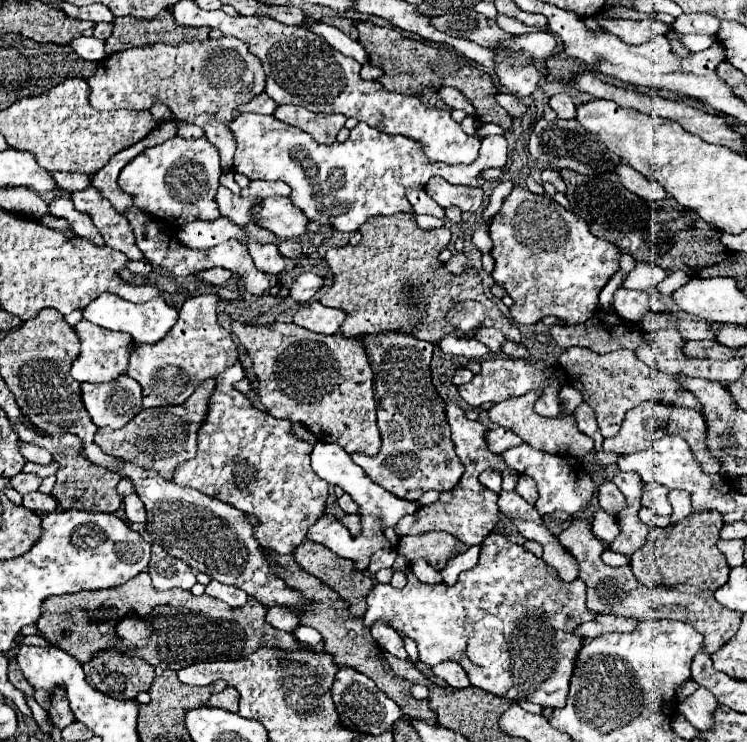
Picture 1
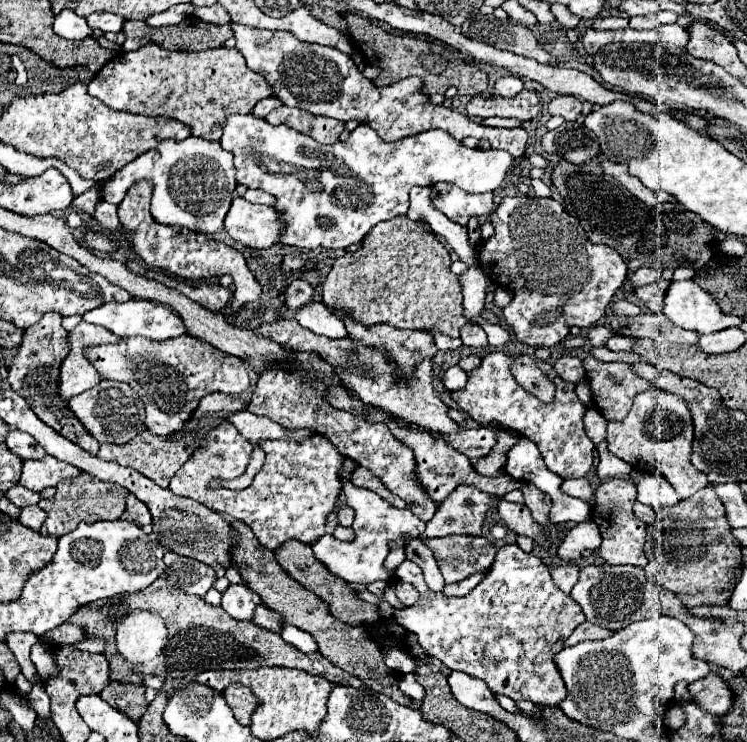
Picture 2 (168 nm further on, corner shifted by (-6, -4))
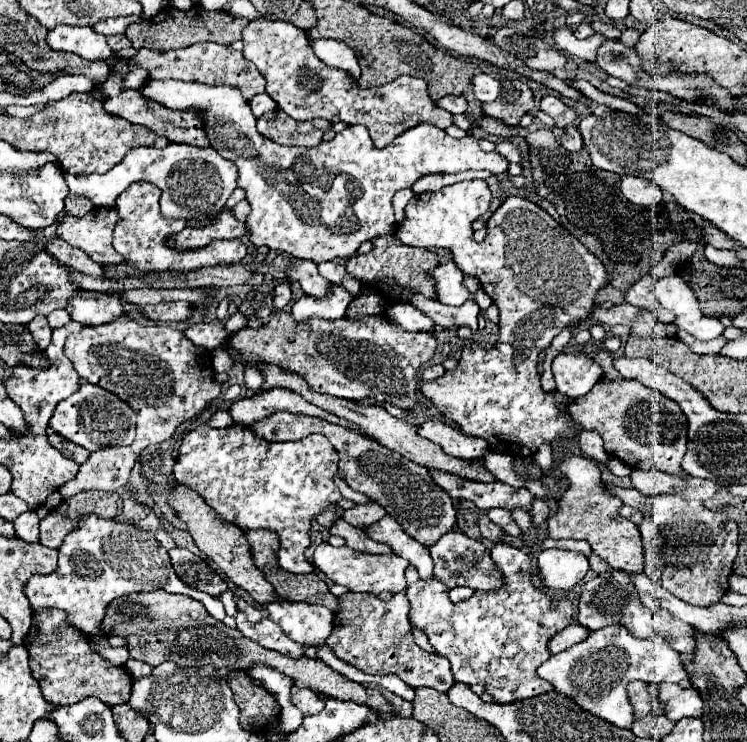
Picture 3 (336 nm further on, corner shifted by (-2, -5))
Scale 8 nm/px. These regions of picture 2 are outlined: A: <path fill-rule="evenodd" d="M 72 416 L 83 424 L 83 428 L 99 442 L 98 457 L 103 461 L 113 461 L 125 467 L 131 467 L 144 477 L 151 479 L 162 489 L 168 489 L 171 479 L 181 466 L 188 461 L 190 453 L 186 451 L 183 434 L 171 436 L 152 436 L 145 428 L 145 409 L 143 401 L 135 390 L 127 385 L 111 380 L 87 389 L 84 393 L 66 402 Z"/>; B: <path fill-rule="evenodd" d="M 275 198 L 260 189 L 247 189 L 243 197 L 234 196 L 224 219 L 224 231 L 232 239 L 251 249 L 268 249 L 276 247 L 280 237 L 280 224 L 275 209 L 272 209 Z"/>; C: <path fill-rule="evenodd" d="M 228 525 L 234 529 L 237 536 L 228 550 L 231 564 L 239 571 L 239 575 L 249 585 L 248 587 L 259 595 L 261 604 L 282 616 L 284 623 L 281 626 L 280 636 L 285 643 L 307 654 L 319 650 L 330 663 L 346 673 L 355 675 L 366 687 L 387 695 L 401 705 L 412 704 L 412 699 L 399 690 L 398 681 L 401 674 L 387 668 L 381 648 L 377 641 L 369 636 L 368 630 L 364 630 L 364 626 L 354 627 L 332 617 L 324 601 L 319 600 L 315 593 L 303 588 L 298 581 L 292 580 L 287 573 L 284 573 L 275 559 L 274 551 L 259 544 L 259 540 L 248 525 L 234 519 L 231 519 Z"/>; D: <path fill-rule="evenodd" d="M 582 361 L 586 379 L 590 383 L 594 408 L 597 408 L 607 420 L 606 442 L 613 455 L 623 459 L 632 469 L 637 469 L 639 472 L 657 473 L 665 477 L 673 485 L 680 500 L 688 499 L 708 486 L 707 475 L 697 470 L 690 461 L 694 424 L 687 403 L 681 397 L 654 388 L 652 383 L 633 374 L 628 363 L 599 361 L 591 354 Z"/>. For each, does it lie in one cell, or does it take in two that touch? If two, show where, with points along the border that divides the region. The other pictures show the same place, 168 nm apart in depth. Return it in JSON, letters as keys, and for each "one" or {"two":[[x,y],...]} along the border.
{"A":{"two":[[144,428],[123,444],[107,442],[100,446]]},"B":{"two":[[242,197],[250,202],[271,206]]},"C":{"two":[[284,623],[294,624],[305,630],[315,641],[318,649]]},"D":{"two":[[653,388],[646,388],[638,392],[633,397],[626,415],[621,419],[607,420]]}}

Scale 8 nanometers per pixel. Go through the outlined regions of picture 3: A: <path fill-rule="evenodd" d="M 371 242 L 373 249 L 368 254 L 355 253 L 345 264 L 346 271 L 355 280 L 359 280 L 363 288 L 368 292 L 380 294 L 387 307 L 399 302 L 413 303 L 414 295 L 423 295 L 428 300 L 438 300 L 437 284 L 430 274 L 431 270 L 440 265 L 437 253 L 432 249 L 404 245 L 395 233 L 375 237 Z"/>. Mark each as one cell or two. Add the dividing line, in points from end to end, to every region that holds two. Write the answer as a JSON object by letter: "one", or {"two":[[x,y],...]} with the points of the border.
{"A":"one"}

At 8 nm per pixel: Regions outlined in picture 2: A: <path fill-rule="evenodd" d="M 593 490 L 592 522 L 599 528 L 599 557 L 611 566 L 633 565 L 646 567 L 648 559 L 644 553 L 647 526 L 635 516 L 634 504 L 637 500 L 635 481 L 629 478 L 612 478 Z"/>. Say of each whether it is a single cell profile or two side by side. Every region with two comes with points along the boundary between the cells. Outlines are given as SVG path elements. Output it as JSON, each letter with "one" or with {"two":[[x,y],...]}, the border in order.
{"A":"one"}

